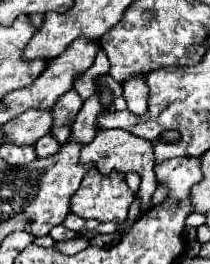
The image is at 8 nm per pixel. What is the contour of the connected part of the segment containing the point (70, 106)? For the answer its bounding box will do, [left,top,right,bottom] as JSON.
[52,91,82,145]

